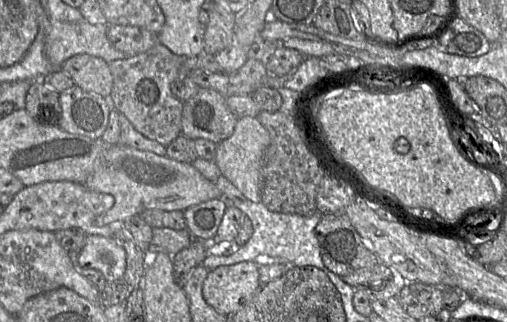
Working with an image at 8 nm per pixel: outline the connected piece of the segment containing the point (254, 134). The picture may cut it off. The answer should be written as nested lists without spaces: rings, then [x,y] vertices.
[[[243,117],[237,120],[231,137],[221,141],[216,146],[214,162],[232,184],[252,202],[262,200],[262,157],[270,143],[266,128],[257,117]]]

